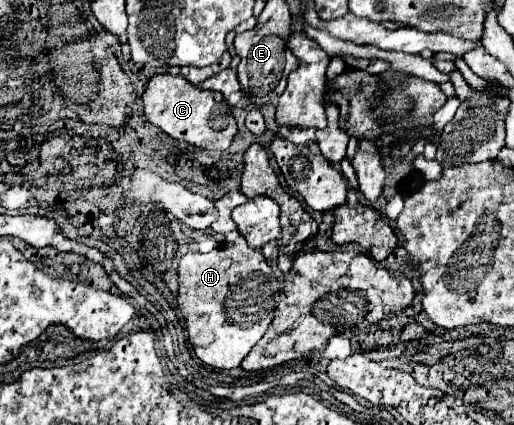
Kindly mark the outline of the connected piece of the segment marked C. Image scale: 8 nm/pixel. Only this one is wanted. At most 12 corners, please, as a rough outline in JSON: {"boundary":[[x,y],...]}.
{"boundary":[[151,76],[145,116],[171,138],[223,152],[229,102],[183,76]]}

